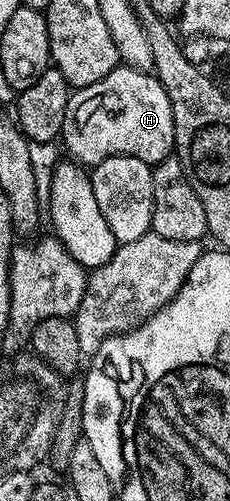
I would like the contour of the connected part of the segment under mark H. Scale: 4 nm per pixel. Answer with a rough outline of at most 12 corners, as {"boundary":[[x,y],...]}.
{"boundary":[[118,65],[81,87],[61,145],[87,168],[174,150],[168,92]]}

